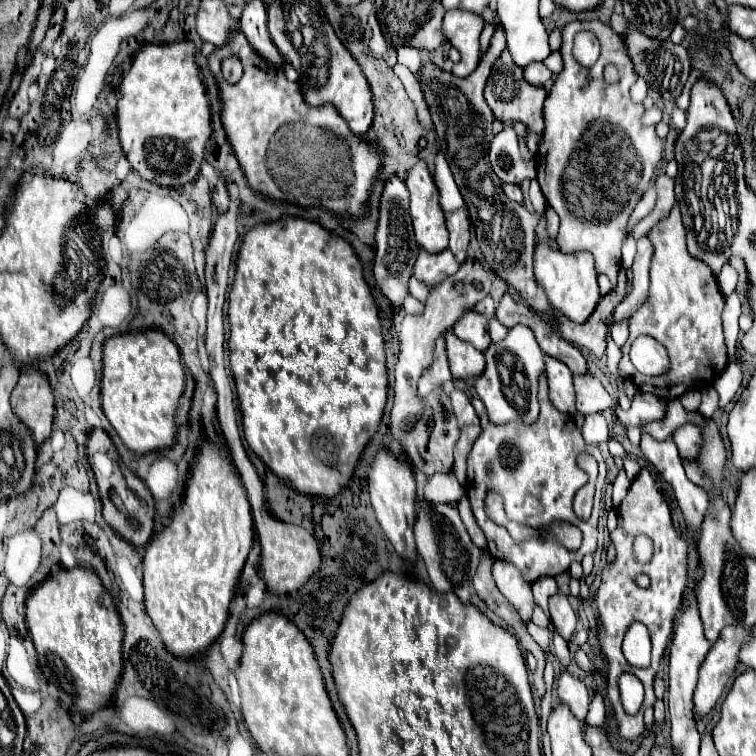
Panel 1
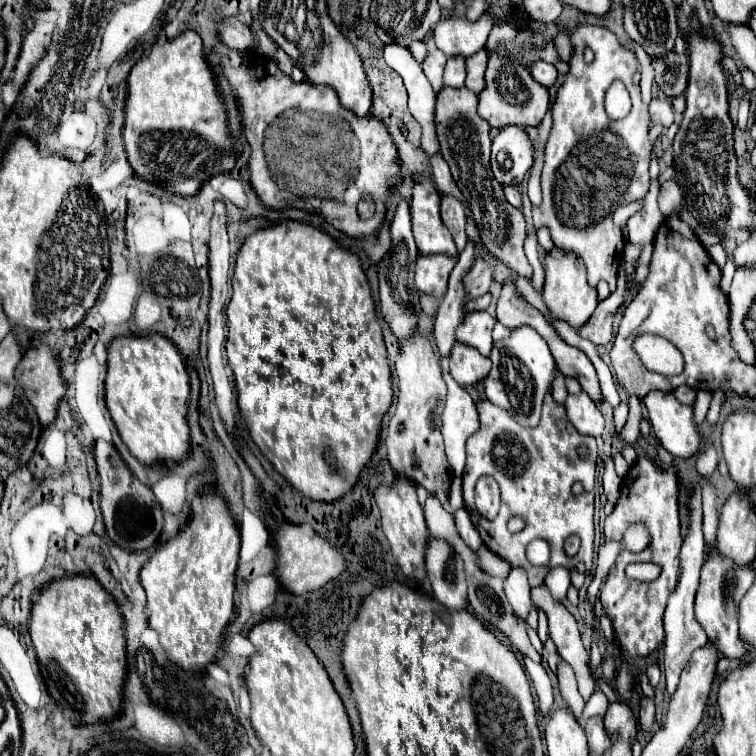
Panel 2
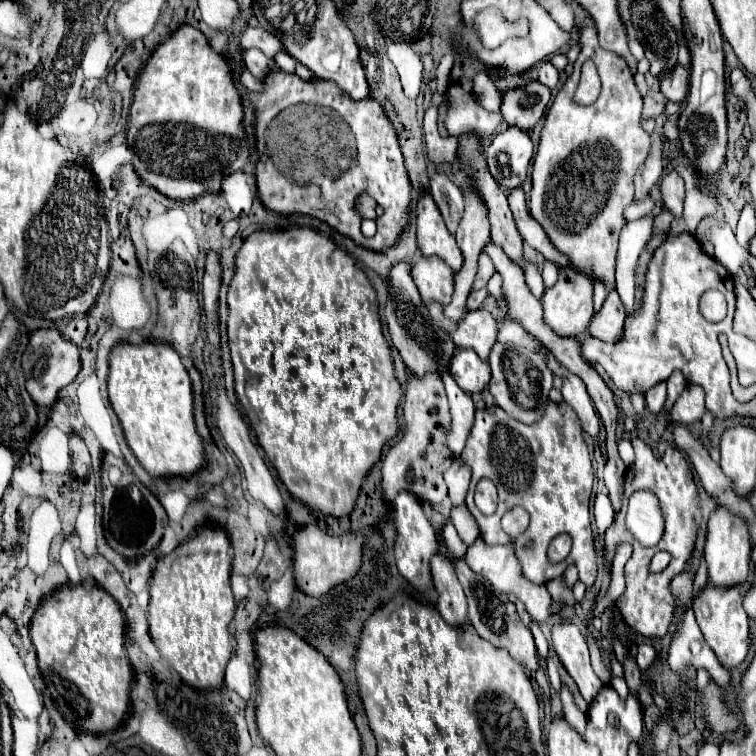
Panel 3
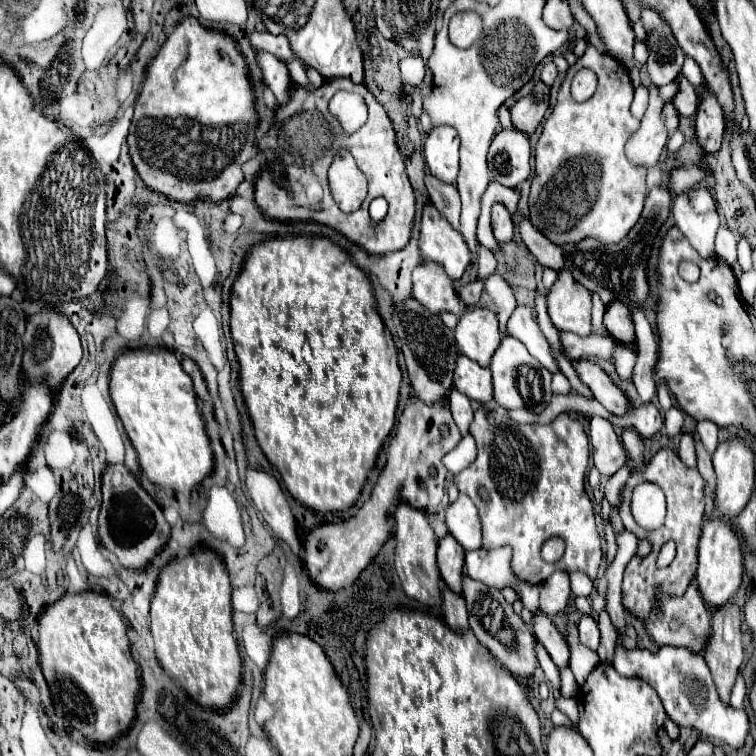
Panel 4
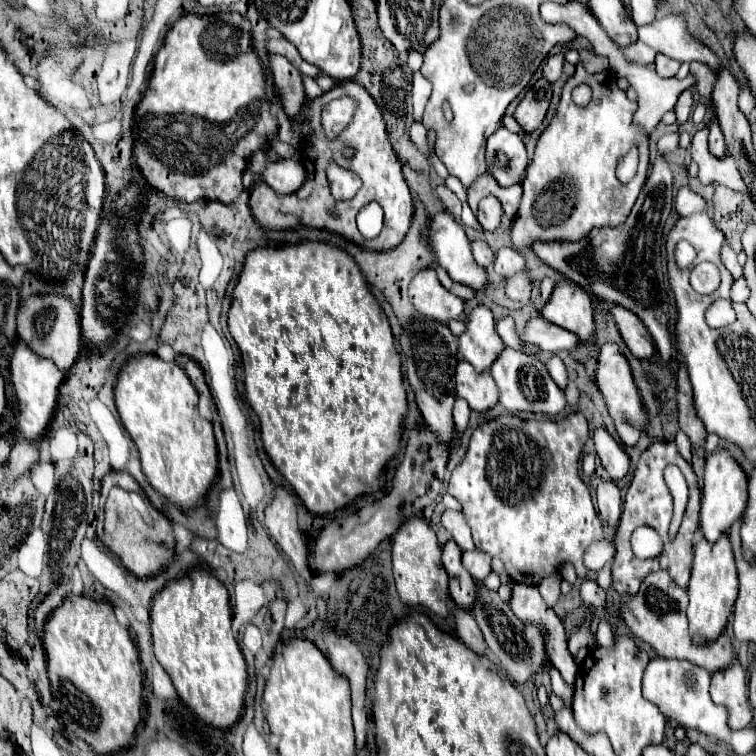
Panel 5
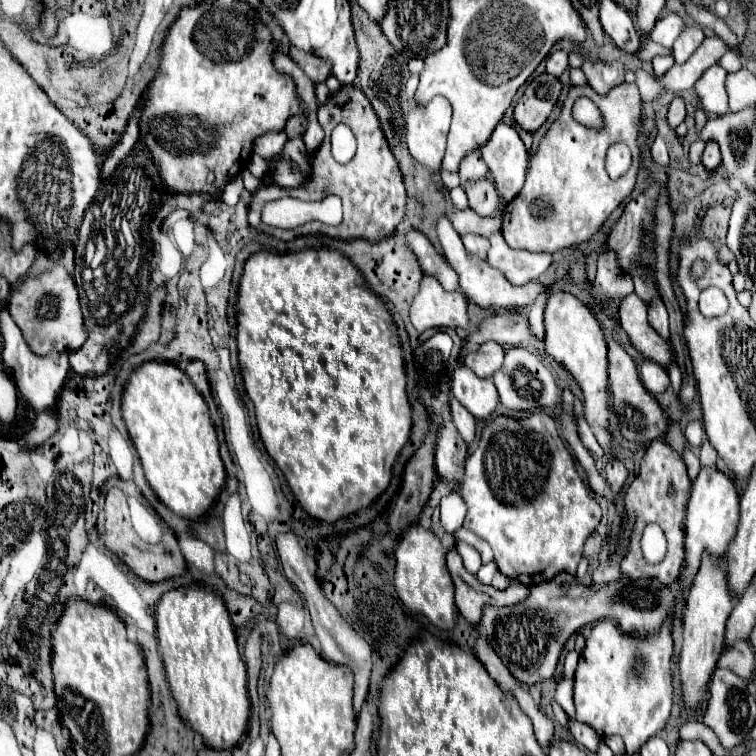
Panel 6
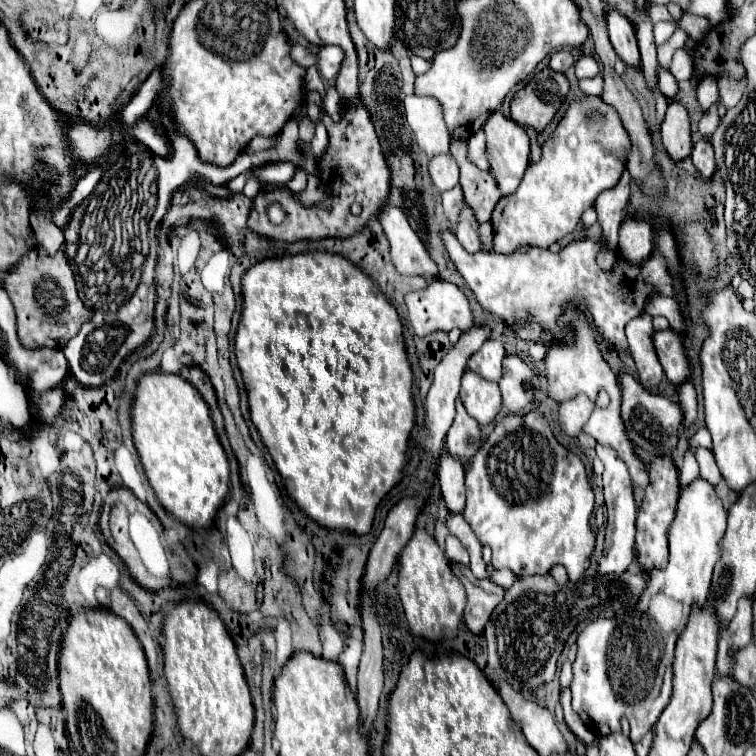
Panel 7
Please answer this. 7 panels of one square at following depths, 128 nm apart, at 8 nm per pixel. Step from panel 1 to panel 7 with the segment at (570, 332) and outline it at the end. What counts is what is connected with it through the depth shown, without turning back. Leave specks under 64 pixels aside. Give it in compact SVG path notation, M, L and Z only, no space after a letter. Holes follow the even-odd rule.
M672 330L656 332L654 334L654 348L656 348L656 354L660 358L666 378L674 386L678 386L678 384L682 384L682 380L690 378L690 362L684 352L684 344L682 344L680 334L676 334Z

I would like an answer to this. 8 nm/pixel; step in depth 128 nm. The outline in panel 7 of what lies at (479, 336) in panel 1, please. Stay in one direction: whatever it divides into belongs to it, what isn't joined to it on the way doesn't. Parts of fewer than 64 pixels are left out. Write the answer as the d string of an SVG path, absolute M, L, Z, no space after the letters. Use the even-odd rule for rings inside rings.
M486 340L480 346L480 352L474 352L468 360L468 368L482 378L498 382L502 378L502 360L504 360L504 344L500 340Z

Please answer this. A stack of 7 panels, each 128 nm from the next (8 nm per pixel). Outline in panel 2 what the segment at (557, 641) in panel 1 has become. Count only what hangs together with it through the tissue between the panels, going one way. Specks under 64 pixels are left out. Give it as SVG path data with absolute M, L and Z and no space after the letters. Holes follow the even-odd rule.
M560 660L558 670L560 670L560 674L558 674L560 694L562 694L564 702L568 704L568 708L572 710L572 714L574 714L576 718L580 718L586 702L582 700L582 696L580 696L580 692L578 692L578 688L576 688L576 678L572 676L572 668L568 668L568 664L564 664L564 660Z

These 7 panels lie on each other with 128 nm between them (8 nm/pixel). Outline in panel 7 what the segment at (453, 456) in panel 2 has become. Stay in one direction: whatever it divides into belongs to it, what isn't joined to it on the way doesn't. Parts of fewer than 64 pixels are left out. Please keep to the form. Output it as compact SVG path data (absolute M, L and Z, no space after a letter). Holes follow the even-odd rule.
M456 400L456 416L444 442L446 452L456 456L462 462L462 466L468 466L468 462L472 460L480 446L482 446L480 424L466 412L462 402Z

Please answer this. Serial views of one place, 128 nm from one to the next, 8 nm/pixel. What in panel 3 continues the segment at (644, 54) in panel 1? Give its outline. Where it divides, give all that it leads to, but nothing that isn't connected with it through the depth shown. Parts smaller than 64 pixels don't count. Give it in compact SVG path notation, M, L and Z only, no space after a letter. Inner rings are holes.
M678 64L672 72L668 72L668 76L664 76L664 80L660 80L660 88L670 102L680 104L688 96L688 82L690 82L690 72Z

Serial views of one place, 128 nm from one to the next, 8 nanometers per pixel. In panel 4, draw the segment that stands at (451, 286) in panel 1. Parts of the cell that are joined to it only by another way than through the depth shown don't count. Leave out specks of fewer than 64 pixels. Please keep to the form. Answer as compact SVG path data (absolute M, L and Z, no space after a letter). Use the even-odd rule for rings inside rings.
M478 246L478 252L476 254L478 254L478 278L484 280L484 278L488 278L496 270L496 258L484 246ZM412 396L398 420L396 436L388 446L388 462L380 472L380 478L368 502L364 502L364 506L352 518L336 524L322 524L308 534L304 544L304 566L312 582L324 590L340 590L352 586L368 562L378 554L388 536L394 532L392 508L398 498L400 502L406 502L420 510L438 506L444 496L448 478L442 456L450 452L460 440L462 434L458 432L452 414L448 412L448 404L440 404L440 408L428 408L426 404L420 404L416 396Z

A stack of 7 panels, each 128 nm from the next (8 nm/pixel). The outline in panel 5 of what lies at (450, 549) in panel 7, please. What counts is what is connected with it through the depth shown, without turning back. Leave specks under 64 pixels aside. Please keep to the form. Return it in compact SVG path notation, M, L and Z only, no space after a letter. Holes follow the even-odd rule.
M472 550L472 552L464 552L462 554L462 564L464 568L472 574L474 580L484 580L490 574L490 556L480 552L480 550Z

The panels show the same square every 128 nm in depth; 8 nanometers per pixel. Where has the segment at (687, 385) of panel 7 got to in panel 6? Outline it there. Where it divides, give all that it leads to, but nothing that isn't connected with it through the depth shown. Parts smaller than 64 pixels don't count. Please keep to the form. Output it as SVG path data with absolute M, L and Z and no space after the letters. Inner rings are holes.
M672 364L672 366L668 368L668 376L670 376L670 386L672 386L672 390L674 390L676 398L680 398L680 386L682 386L682 372L678 370L678 366L676 366L676 364Z

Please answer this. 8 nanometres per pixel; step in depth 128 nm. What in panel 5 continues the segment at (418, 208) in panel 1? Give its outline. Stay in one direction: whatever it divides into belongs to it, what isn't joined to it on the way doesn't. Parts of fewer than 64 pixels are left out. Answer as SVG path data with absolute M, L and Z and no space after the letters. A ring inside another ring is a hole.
M438 212L430 220L426 238L432 244L436 262L446 268L454 282L466 284L476 292L488 286L488 274L474 262L464 228L448 212Z

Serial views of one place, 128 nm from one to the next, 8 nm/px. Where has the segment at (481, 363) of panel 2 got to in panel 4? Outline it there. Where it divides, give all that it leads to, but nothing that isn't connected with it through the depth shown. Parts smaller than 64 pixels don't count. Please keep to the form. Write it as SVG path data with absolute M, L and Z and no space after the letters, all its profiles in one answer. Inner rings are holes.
M460 356L460 360L456 360L454 388L480 404L488 404L494 398L490 370L482 368L466 356Z

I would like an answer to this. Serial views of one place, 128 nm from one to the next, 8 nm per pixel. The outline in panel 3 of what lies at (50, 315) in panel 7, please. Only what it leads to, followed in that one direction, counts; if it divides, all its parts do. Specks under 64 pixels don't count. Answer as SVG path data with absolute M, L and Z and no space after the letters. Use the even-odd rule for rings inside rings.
M40 328L30 334L30 342L26 352L22 354L22 370L26 376L26 390L32 400L40 406L52 406L56 402L58 390L68 386L78 370L80 370L80 354L78 346L62 336L56 328Z

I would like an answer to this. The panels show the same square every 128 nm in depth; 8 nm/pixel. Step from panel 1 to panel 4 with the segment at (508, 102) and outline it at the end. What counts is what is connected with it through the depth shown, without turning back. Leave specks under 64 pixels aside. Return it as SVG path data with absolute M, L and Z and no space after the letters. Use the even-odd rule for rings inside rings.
M536 82L534 90L528 96L524 96L522 100L518 100L510 110L514 126L520 132L532 134L544 118L548 100L550 100L550 88L544 82Z

